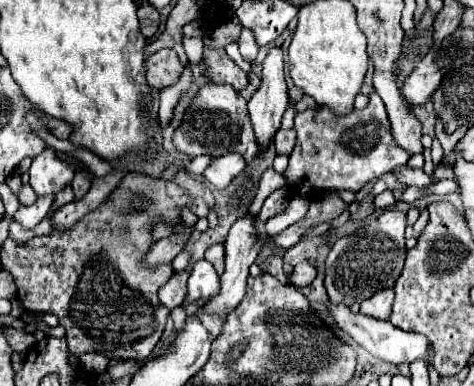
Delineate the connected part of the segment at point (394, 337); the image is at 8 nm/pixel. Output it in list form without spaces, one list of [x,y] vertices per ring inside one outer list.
[[[332,302],[326,304],[328,312],[332,314],[334,322],[338,328],[342,328],[344,332],[350,334],[352,340],[356,340],[362,348],[366,348],[372,356],[388,362],[388,364],[410,364],[416,360],[424,360],[426,366],[430,366],[430,356],[428,356],[428,340],[422,334],[414,334],[414,332],[404,332],[398,330],[396,326],[392,326],[388,320],[378,320],[360,312],[352,312],[348,306],[334,306]]]

